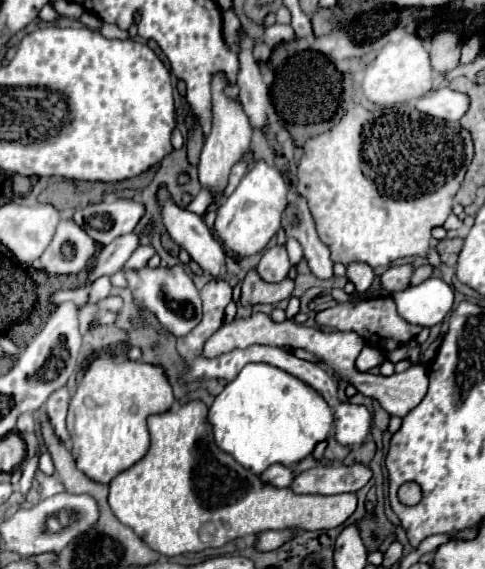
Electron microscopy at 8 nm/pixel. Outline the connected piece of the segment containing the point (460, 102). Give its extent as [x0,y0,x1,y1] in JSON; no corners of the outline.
[415,88,469,122]

